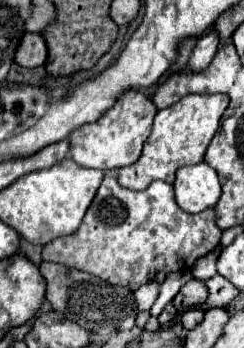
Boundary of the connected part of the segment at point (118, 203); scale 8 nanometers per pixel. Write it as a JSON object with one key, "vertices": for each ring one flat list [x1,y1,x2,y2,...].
{"vertices":[[108,171,82,225,72,235,44,245,42,261,82,269,106,283,138,289,148,281,162,283,168,273,192,269,196,259,208,255,220,243,220,235,214,211,206,209,198,215,182,211,176,205,172,185,154,181,144,191,132,191,120,187,116,173]]}

